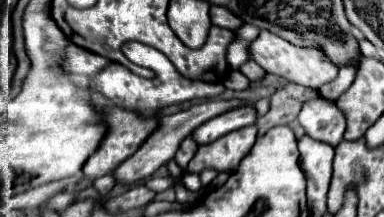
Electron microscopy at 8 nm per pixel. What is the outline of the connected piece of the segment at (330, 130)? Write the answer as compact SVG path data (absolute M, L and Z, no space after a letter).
M316 97L308 103L304 103L304 107L298 115L298 121L304 127L306 135L316 141L324 141L328 145L338 147L344 137L344 127L346 127L344 115L328 99Z

